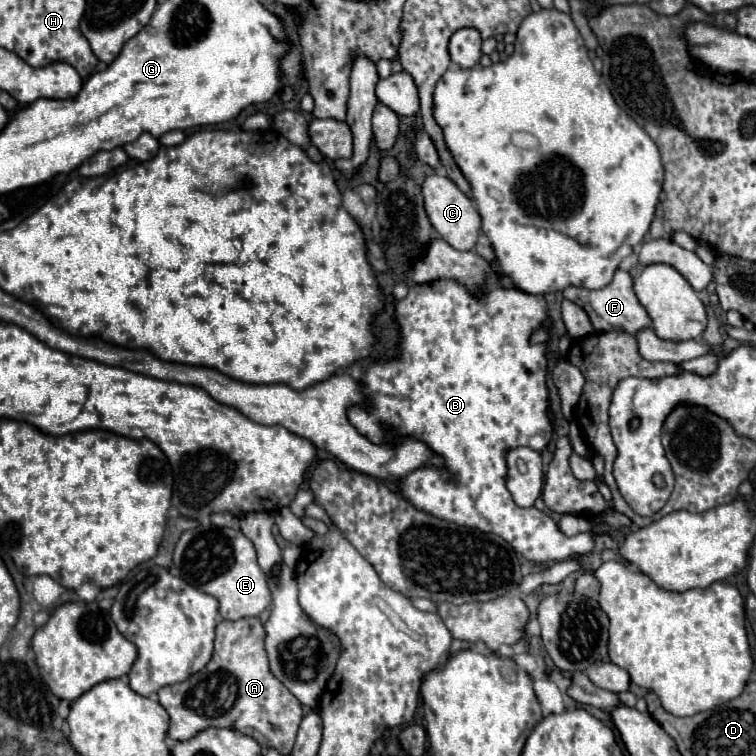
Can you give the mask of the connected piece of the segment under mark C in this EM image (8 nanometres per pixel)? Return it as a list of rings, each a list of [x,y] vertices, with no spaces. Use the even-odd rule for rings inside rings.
[[[431,173],[425,177],[421,191],[425,197],[427,217],[433,225],[433,229],[437,231],[437,235],[459,251],[471,251],[479,237],[479,229],[481,229],[481,217],[479,217],[473,201],[449,177],[441,177],[437,173]]]

